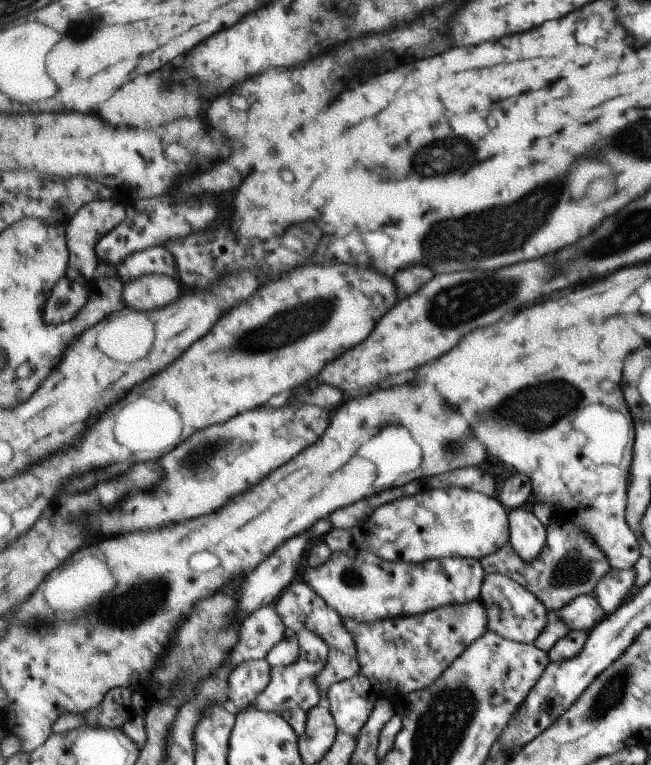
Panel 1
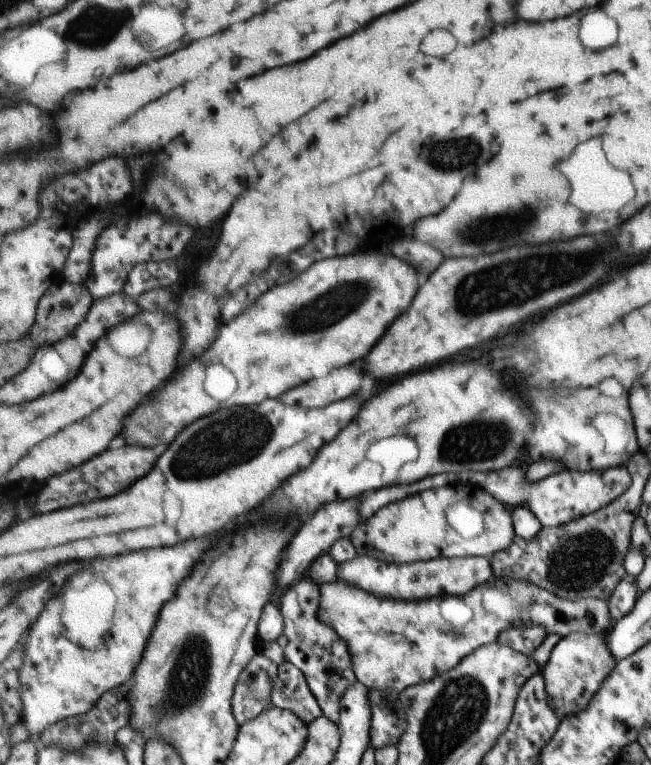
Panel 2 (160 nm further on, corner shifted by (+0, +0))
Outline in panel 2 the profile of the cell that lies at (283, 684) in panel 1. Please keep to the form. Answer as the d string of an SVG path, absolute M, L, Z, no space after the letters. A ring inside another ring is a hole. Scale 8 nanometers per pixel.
M288 661L279 666L279 678L272 692L272 704L277 708L292 710L307 724L324 715L305 674Z

